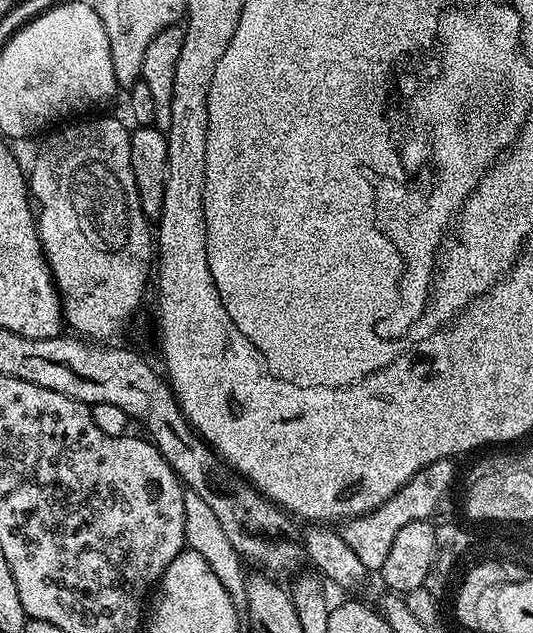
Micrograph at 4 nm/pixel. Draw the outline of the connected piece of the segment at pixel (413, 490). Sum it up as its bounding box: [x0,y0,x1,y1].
[342,459,457,571]

